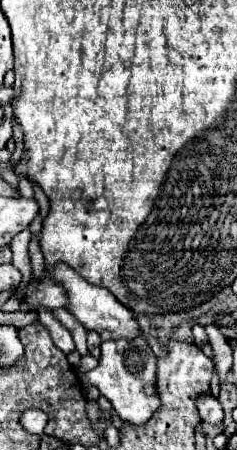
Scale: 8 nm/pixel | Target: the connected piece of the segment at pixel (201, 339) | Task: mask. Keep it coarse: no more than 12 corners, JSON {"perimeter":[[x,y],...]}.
{"perimeter":[[192,327],[195,345],[213,360],[212,349],[204,328]]}

